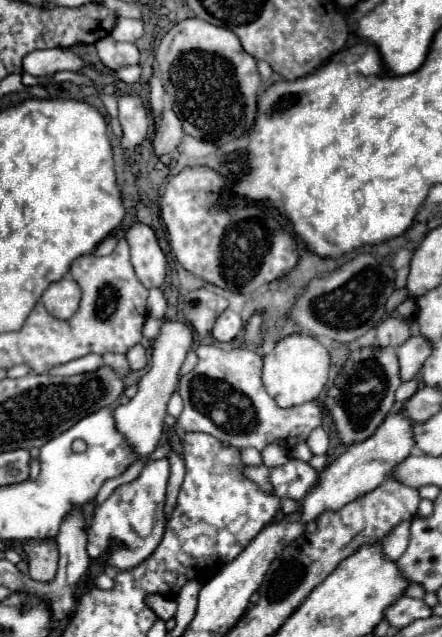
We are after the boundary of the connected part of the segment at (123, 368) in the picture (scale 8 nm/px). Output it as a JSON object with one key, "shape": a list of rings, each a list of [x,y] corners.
{"shape":[[[104,353],[102,355],[102,361],[106,365],[110,365],[112,369],[116,369],[120,375],[126,375],[130,371],[128,361],[126,361],[126,355],[120,355],[120,353]]]}

